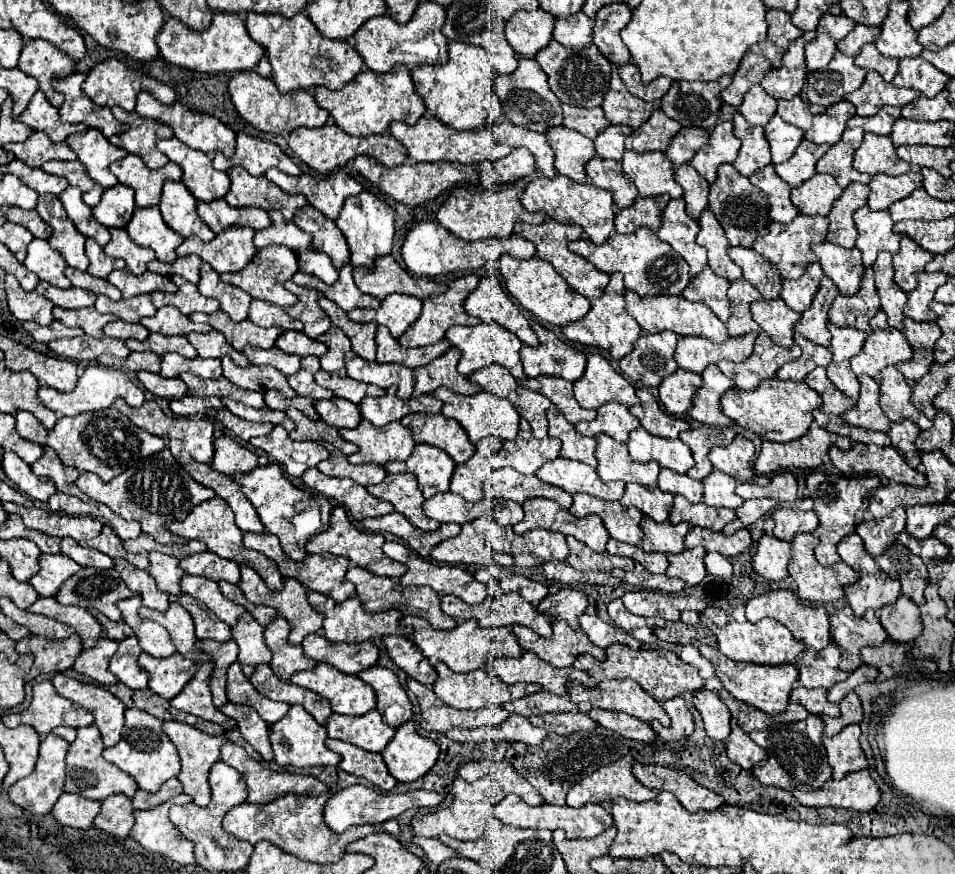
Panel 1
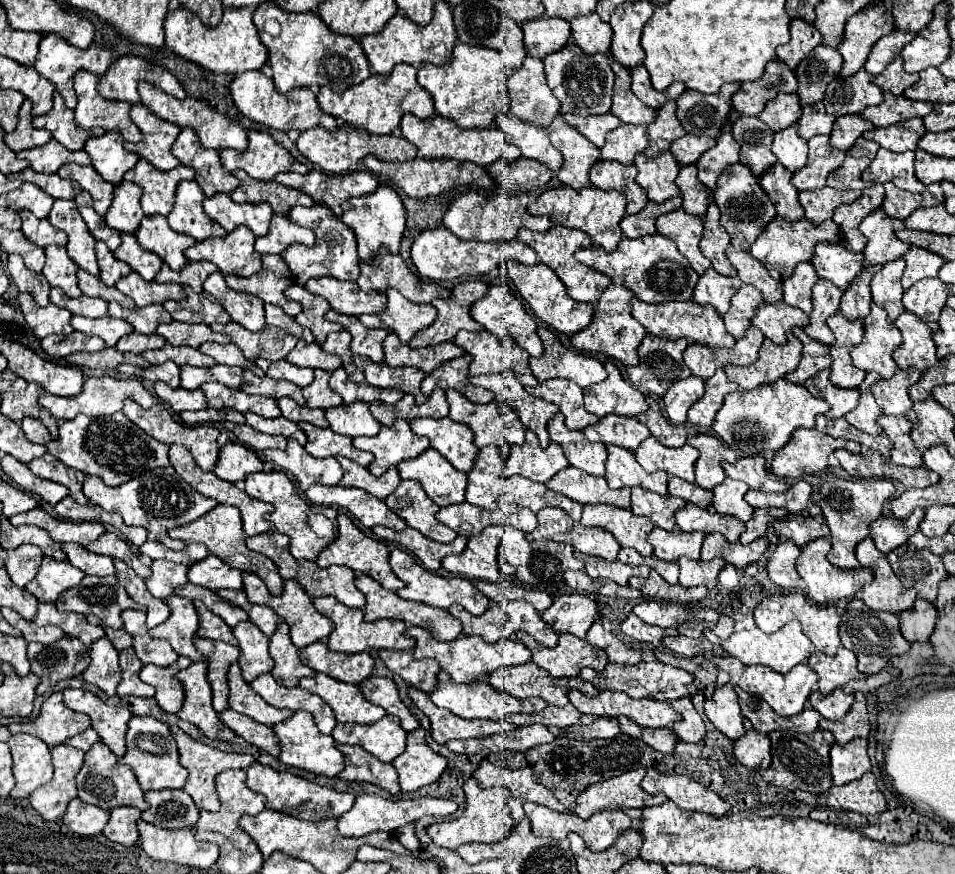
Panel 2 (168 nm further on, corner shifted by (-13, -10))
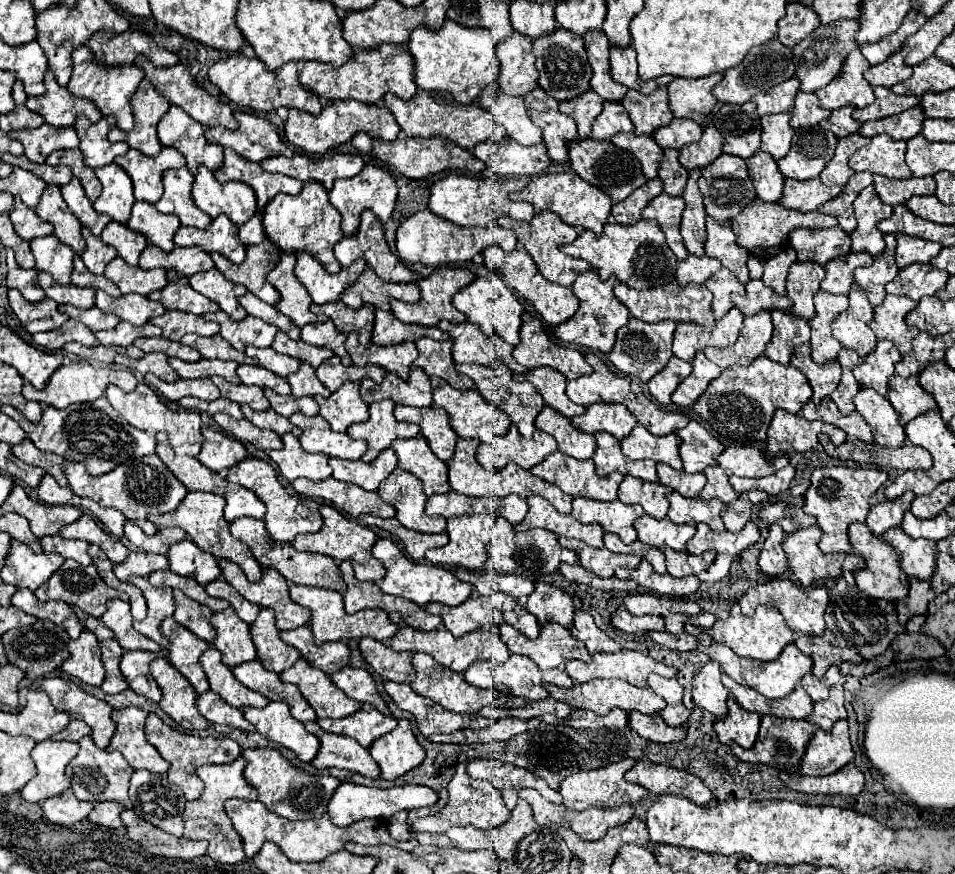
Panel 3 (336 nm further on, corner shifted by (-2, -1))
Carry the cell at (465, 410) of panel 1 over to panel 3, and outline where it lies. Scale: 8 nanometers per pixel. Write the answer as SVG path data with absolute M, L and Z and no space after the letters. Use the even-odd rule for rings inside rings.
M431 378L431 386L433 386L433 402L435 402L435 406L443 408L451 416L451 426L461 438L477 438L482 443L489 443L491 434L503 436L507 432L507 428L511 426L509 416L501 408L497 408L491 402L483 400L483 396L477 390L465 390L465 392L455 390L453 386L449 386L441 378Z

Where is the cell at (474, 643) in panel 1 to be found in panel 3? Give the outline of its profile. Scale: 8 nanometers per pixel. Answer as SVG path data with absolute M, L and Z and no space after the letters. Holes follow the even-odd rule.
M393 612L389 614L391 622L395 622L399 626L397 634L393 636L391 640L391 648L393 650L409 650L409 652L425 652L429 656L435 658L437 664L453 670L453 672L465 672L473 662L477 660L497 660L497 662L507 662L507 658L511 656L511 650L507 648L507 644L501 640L501 636L497 632L489 632L489 630L475 630L475 632L469 632L461 638L455 638L447 628L437 628L437 630L431 630L431 632L421 632L421 630L415 630L415 628L409 628L403 618Z

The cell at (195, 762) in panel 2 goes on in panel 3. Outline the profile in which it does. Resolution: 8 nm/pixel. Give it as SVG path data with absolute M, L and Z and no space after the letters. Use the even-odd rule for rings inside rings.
M149 714L147 724L145 724L145 732L147 732L147 740L171 764L171 770L167 776L173 784L177 784L183 790L187 800L197 800L203 794L203 782L195 774L195 770L199 766L203 766L203 764L227 764L227 762L233 762L235 758L239 758L239 754L241 754L239 744L231 738L199 738L199 736L181 734L181 732L169 728L157 714Z

